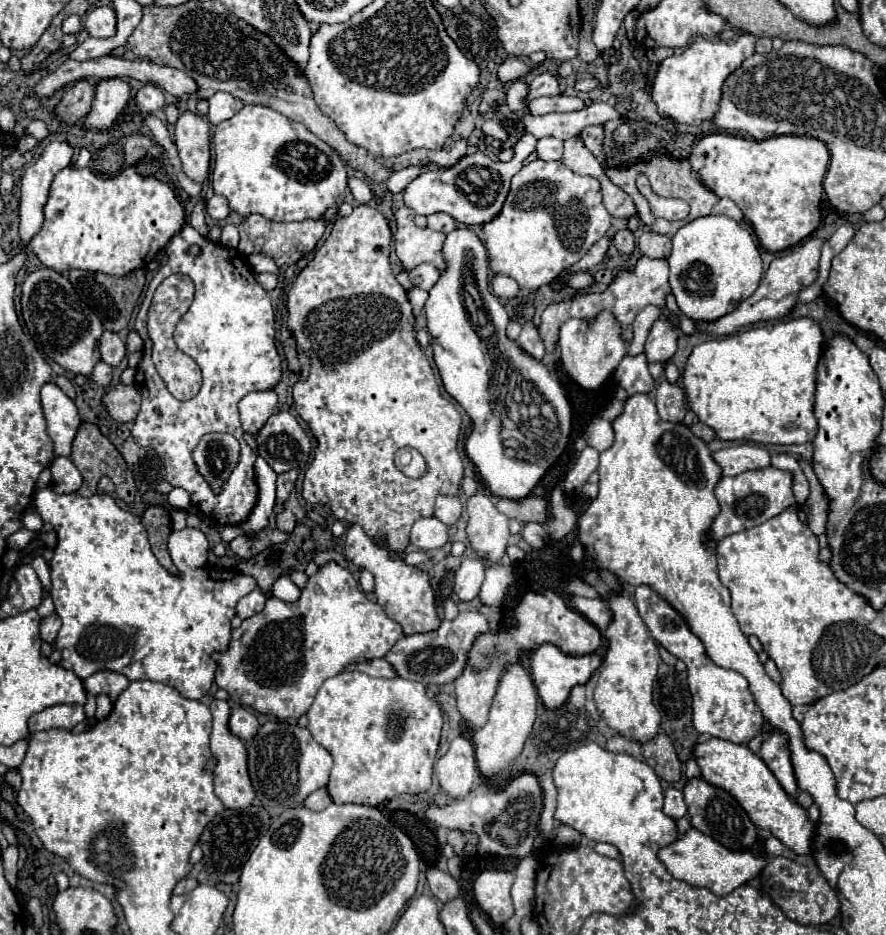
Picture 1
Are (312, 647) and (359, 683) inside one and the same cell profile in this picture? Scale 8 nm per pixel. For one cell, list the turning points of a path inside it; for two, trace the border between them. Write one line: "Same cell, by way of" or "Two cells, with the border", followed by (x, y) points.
Two cells, with the border (306, 715), (323, 682), (346, 671)

